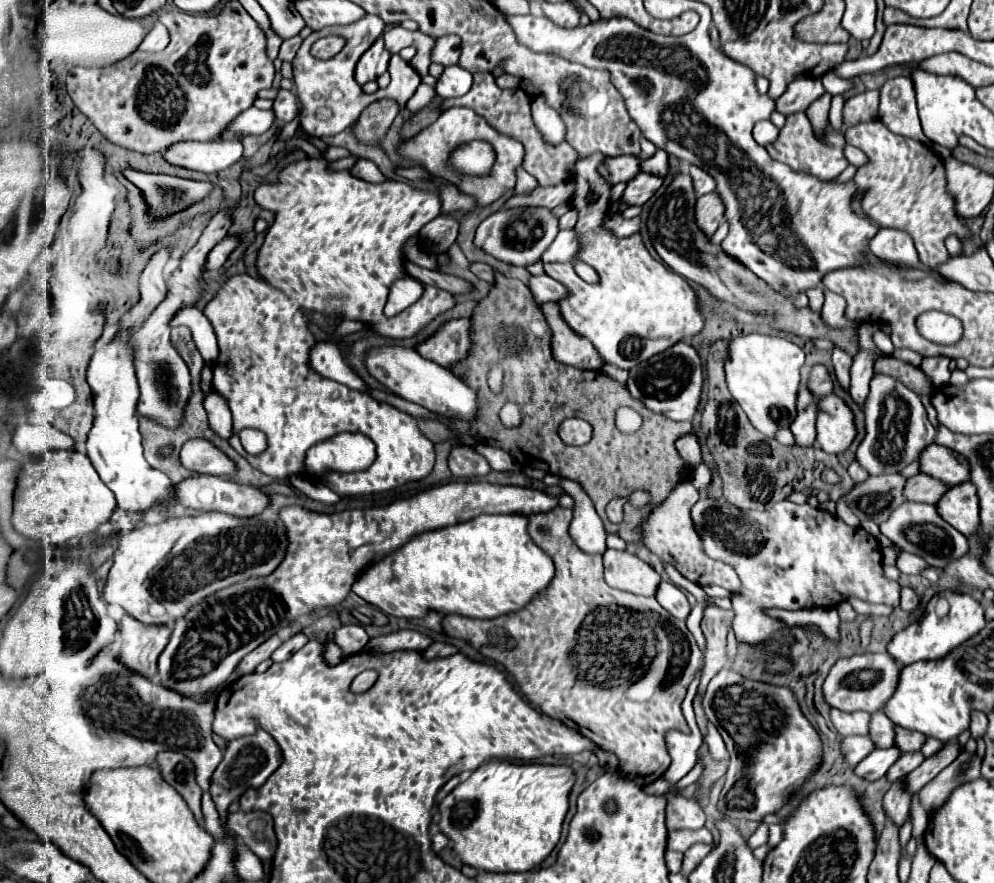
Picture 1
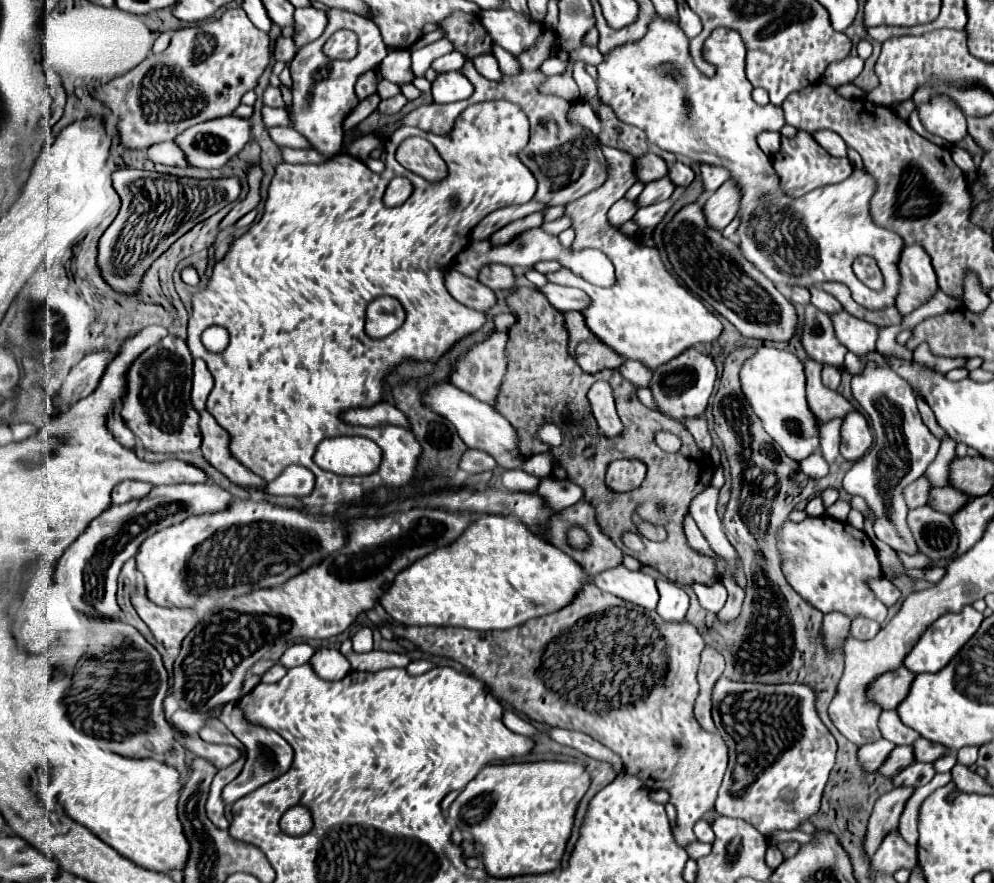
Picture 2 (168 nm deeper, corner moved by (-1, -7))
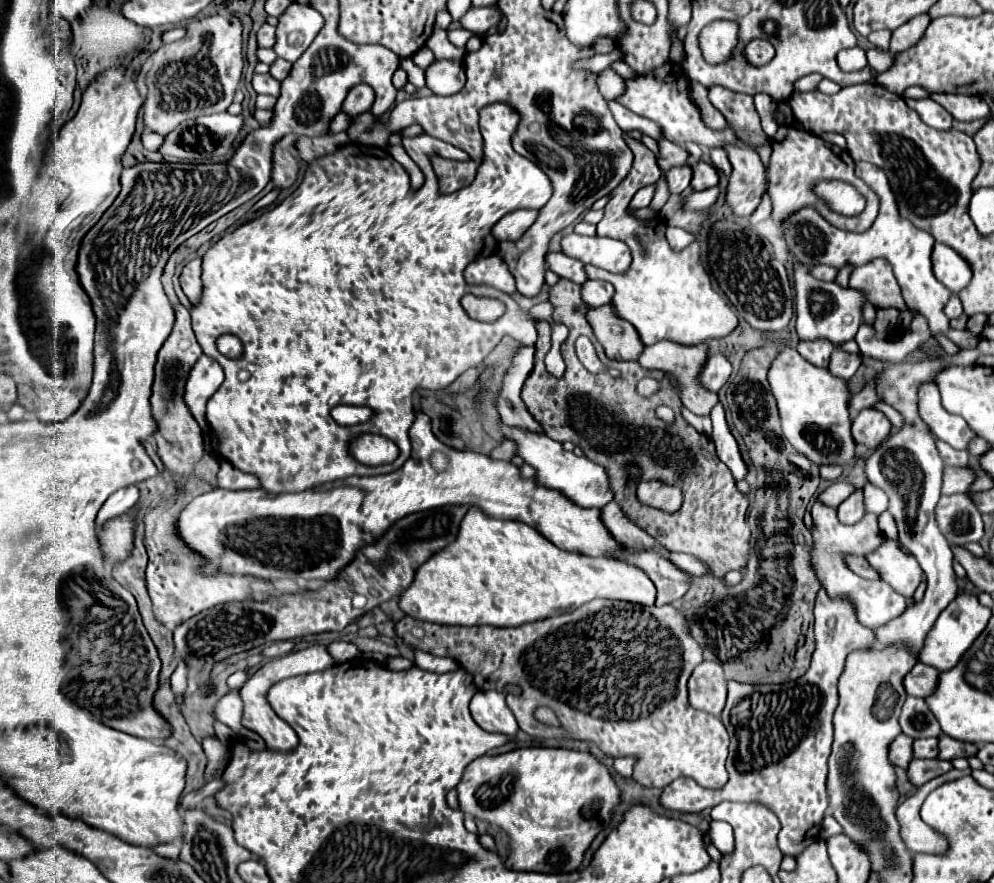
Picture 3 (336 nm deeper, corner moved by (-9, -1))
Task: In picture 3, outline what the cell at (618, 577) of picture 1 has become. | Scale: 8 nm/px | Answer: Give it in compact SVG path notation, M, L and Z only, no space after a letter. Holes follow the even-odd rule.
M469 508L457 540L419 566L413 584L399 598L399 608L407 616L435 624L521 626L595 598L653 606L655 594L651 578L637 566L561 550L523 522L495 520L479 508Z

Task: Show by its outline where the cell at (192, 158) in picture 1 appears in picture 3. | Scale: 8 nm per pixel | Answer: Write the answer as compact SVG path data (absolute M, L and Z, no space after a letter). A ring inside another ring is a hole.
M143 132L143 146L147 148L147 150L153 150L153 152L157 152L159 148L161 148L161 142L165 142L165 136L161 136L161 134L155 134L155 132Z

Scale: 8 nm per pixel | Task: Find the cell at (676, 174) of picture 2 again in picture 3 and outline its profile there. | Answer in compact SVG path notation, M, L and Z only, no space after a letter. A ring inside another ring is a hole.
M697 162L691 166L693 170L693 180L691 180L691 188L693 190L705 190L705 188L711 188L717 184L717 170L711 166L711 164L705 164L705 162Z

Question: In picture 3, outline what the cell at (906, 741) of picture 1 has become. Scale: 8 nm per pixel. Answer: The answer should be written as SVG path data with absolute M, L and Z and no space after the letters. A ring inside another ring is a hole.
M941 734L939 736L939 746L937 746L939 754L937 758L941 760L953 760L953 758L967 758L971 754L977 754L977 748L975 744L969 744L969 742L957 742L955 738L949 738L947 734Z

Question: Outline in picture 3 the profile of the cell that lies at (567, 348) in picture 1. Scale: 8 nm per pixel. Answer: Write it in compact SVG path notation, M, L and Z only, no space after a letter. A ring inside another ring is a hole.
M609 304L599 306L599 308L589 308L587 318L589 318L589 324L593 326L595 338L601 342L605 354L611 360L637 360L639 358L639 354L643 352L641 340L637 346L639 334L629 322L617 318Z

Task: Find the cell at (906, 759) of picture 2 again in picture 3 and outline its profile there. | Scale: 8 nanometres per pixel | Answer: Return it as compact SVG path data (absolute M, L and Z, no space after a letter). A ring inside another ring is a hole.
M919 738L913 742L915 758L935 758L937 756L937 738Z

